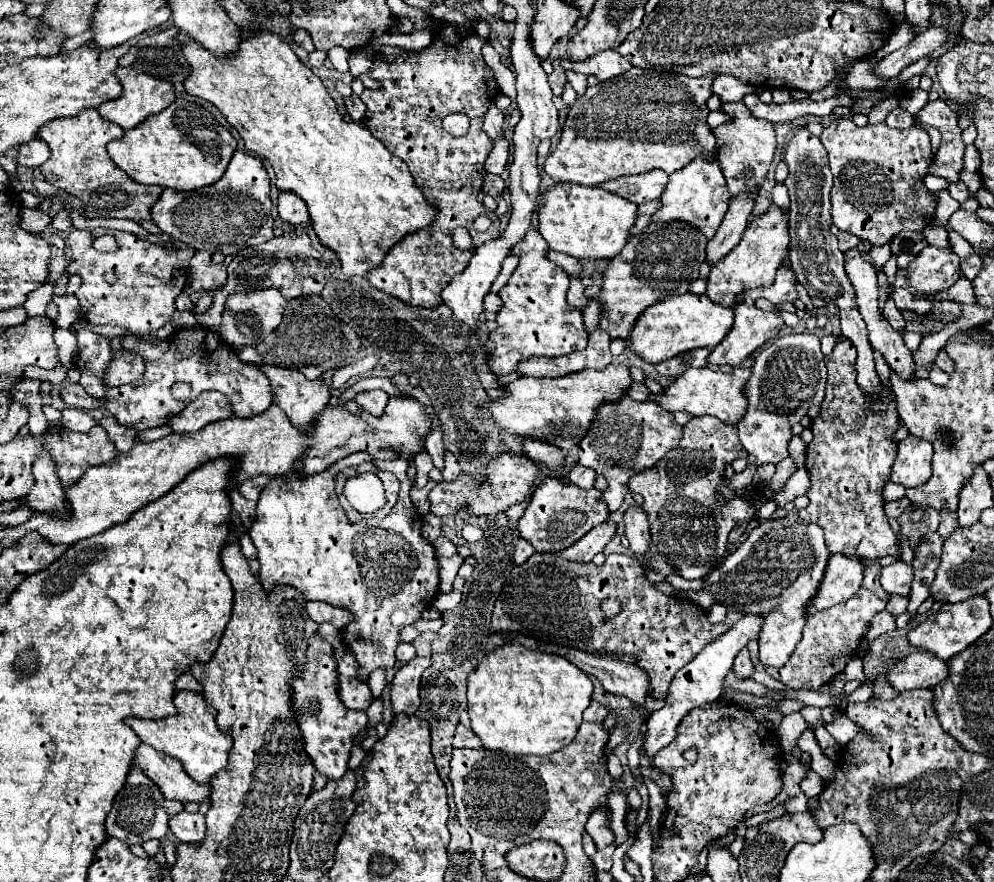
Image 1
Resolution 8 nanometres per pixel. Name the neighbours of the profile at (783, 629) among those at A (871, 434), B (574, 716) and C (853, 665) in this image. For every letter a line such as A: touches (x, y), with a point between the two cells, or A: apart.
A: touches (823, 532)
B: apart
C: apart

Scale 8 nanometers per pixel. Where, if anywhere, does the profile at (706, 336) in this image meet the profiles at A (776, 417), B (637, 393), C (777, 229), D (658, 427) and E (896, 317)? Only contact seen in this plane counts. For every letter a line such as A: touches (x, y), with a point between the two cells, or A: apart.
A: apart
B: apart
C: touches (717, 302)
D: apart
E: apart

